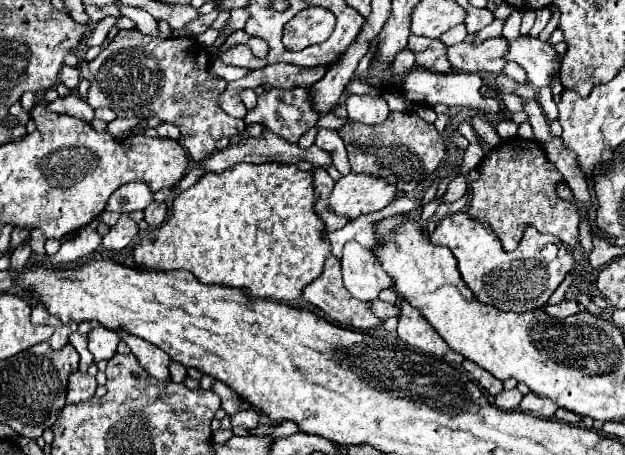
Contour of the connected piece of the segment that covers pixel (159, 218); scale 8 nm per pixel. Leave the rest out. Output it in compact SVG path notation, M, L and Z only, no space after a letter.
M167 201L151 203L149 207L143 209L143 215L145 215L145 221L149 227L159 227L167 217Z

